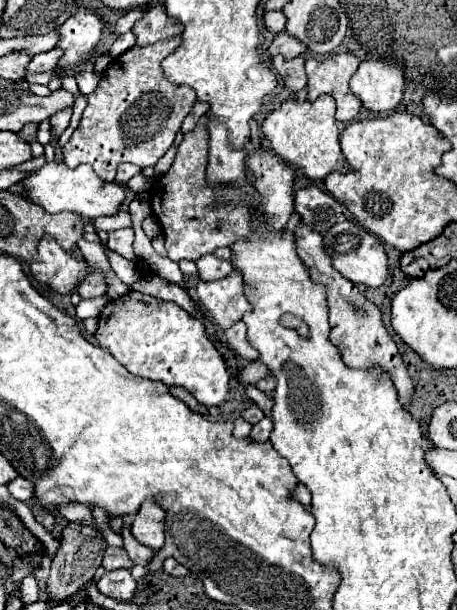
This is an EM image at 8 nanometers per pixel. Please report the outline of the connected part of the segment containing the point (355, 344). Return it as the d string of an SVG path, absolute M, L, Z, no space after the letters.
M300 223L294 229L294 233L298 237L298 255L306 261L306 267L310 269L312 279L316 283L324 283L328 287L328 309L330 309L330 327L332 327L330 339L336 347L340 347L344 363L348 363L348 367L380 365L384 371L388 371L392 375L392 381L398 389L400 401L408 409L408 401L410 401L410 395L412 395L414 381L408 377L406 367L402 363L402 357L398 353L398 347L382 325L380 309L364 297L364 289L360 285L354 285L352 281L344 279L330 265L330 257L322 249L322 235L320 233L304 227L304 223Z

